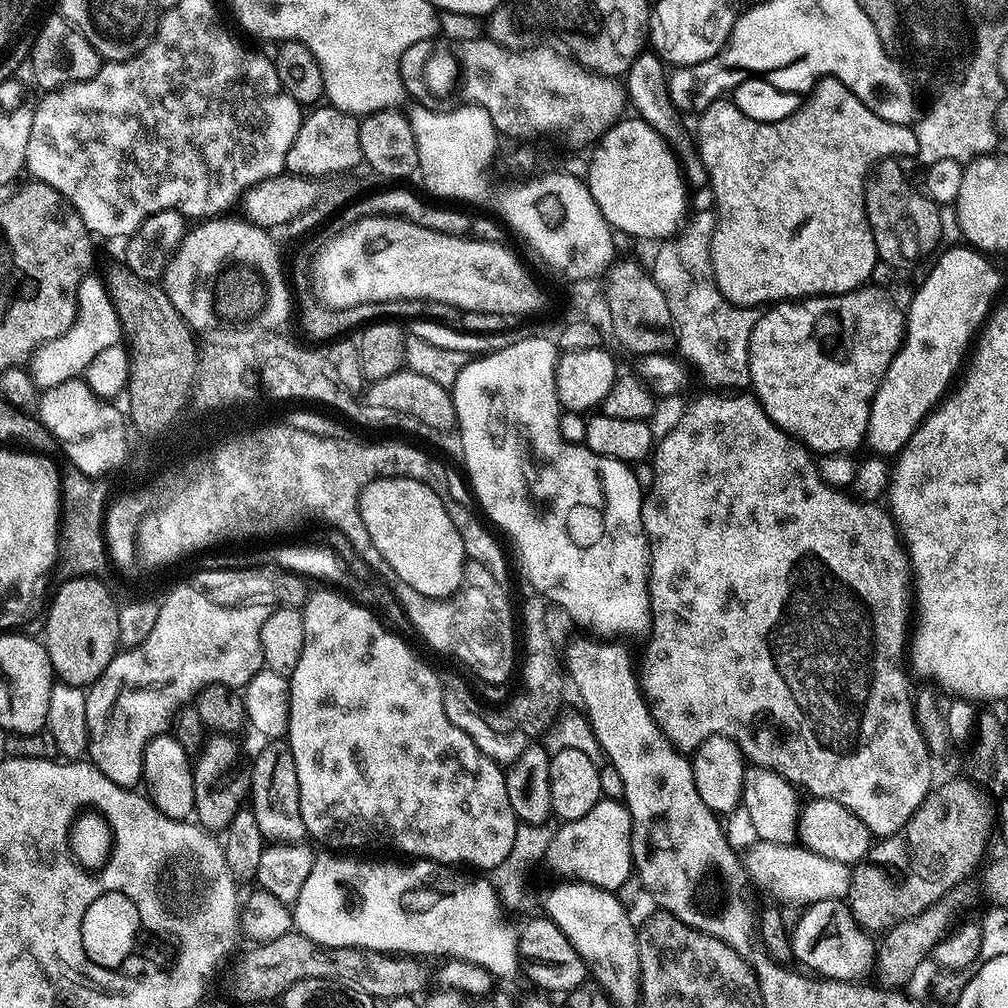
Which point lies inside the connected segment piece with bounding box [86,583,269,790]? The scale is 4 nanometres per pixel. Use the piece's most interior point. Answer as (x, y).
(195, 643)

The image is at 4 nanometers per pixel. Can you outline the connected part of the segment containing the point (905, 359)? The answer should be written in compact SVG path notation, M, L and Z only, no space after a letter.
M971 246L963 247L948 249L929 270L928 277L921 282L920 289L913 294L908 308L906 304L904 342L900 345L899 351L886 370L883 382L874 394L868 419L866 444L881 458L892 458L899 454L906 446L906 442L910 442L914 430L918 430L920 423L945 395L950 386L948 382L952 378L952 371L956 367L957 369L961 367L974 335L987 319L994 302L992 295L1000 288L1000 276L996 273L995 266L988 261L991 259Z

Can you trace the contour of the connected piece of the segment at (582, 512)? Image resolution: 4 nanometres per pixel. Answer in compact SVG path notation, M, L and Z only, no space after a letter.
M526 337L524 341L514 342L512 346L506 346L505 349L469 359L467 366L460 371L450 389L456 411L456 428L458 433L460 432L460 448L464 451L464 468L468 471L472 492L480 503L479 511L489 521L492 519L512 539L512 544L520 555L520 568L524 571L525 578L532 583L533 593L539 594L549 605L557 604L578 627L585 628L588 632L597 632L600 635L597 637L612 638L608 636L636 636L639 632L647 633L652 622L652 599L648 596L650 557L648 535L644 533L642 526L642 506L644 505L642 489L633 469L625 461L594 454L584 444L567 444L564 441L560 433L562 409L558 402L558 394L554 390L528 392L528 372L532 376L551 377L555 373L557 359L557 345L541 343L541 340L534 337Z

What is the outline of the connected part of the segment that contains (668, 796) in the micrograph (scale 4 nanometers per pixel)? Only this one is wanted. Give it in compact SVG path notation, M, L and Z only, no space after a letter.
M596 736L600 744L603 755L606 757L607 763L612 764L618 770L618 774L622 774L622 786L624 787L623 803L628 805L628 813L632 819L632 863L634 865L635 875L640 875L640 880L644 883L644 888L657 900L659 907L665 912L674 914L676 918L682 922L686 922L690 927L698 929L700 932L710 934L714 938L726 941L727 944L738 950L744 950L748 944L748 939L754 936L754 912L752 916L752 908L748 905L748 896L744 891L750 888L750 881L741 857L738 855L737 849L728 844L725 836L725 829L722 827L721 821L718 819L717 813L712 812L702 797L698 794L695 786L695 778L692 773L692 760L683 752L677 752L676 748L665 738L665 736Z

